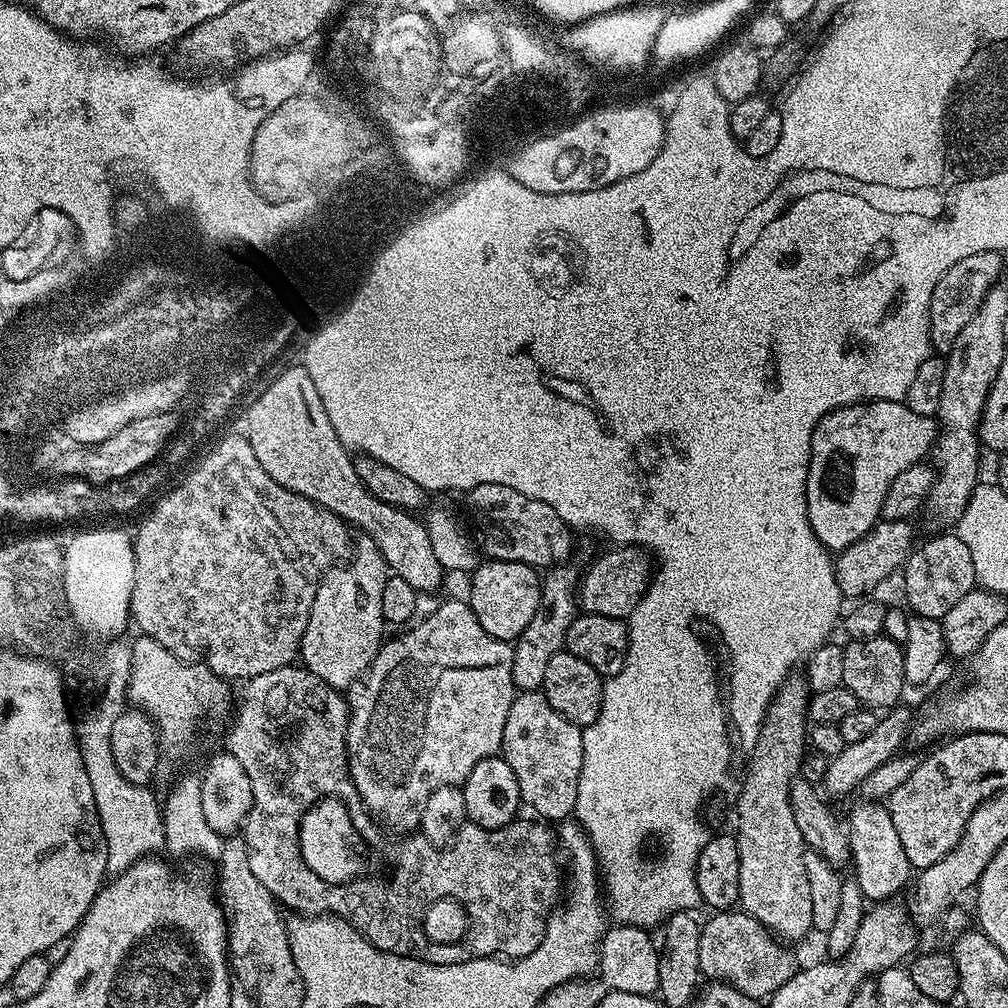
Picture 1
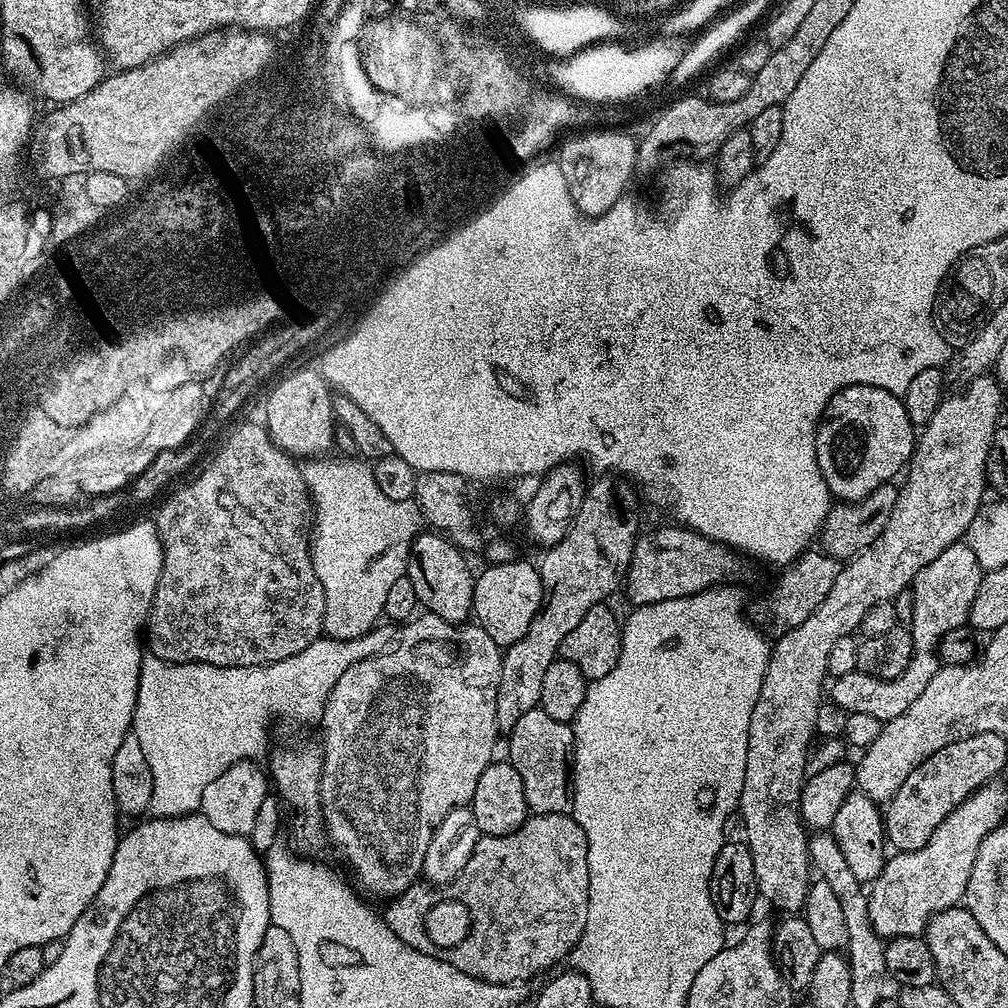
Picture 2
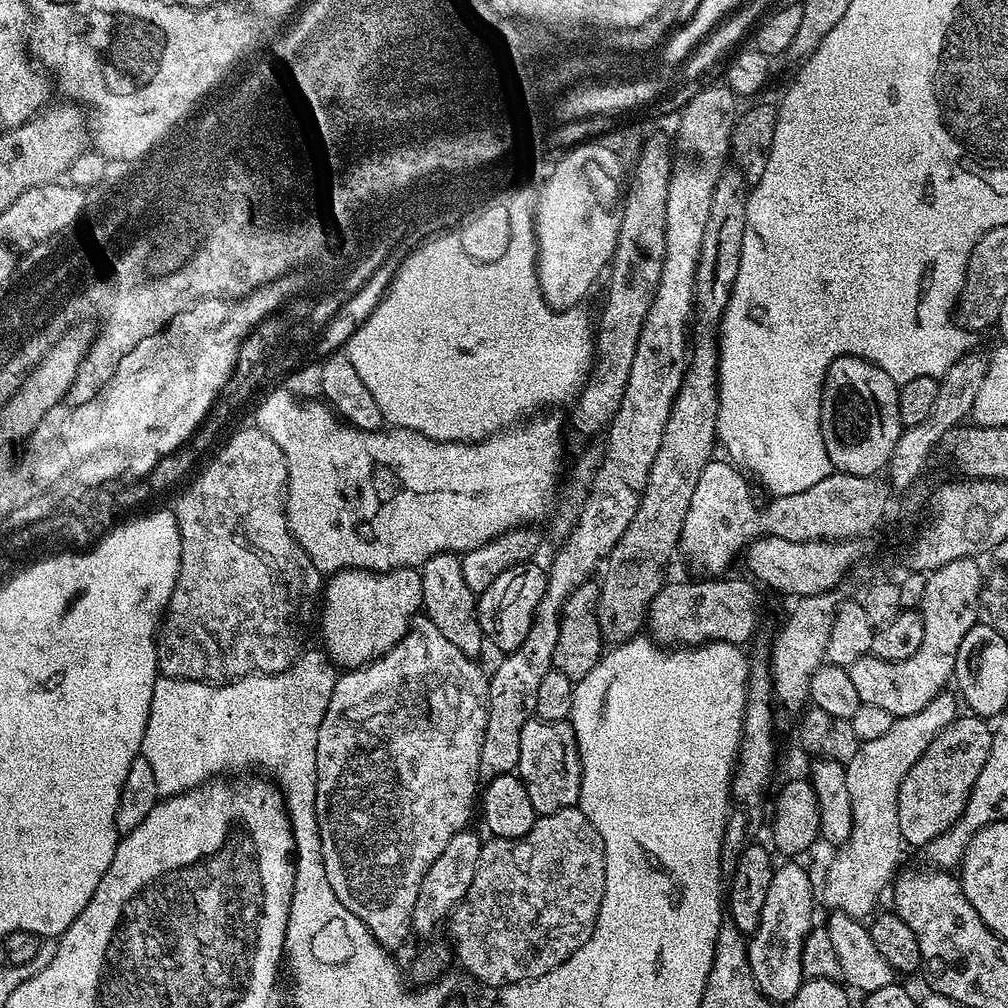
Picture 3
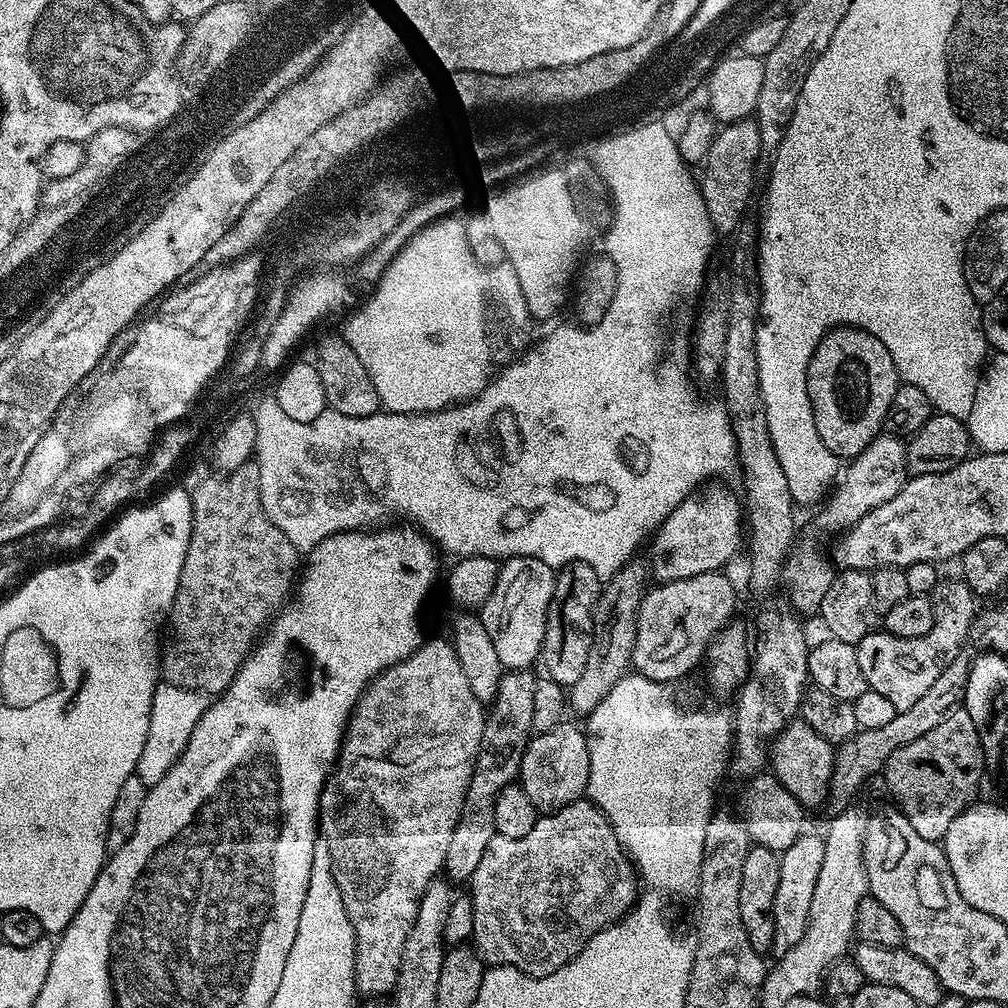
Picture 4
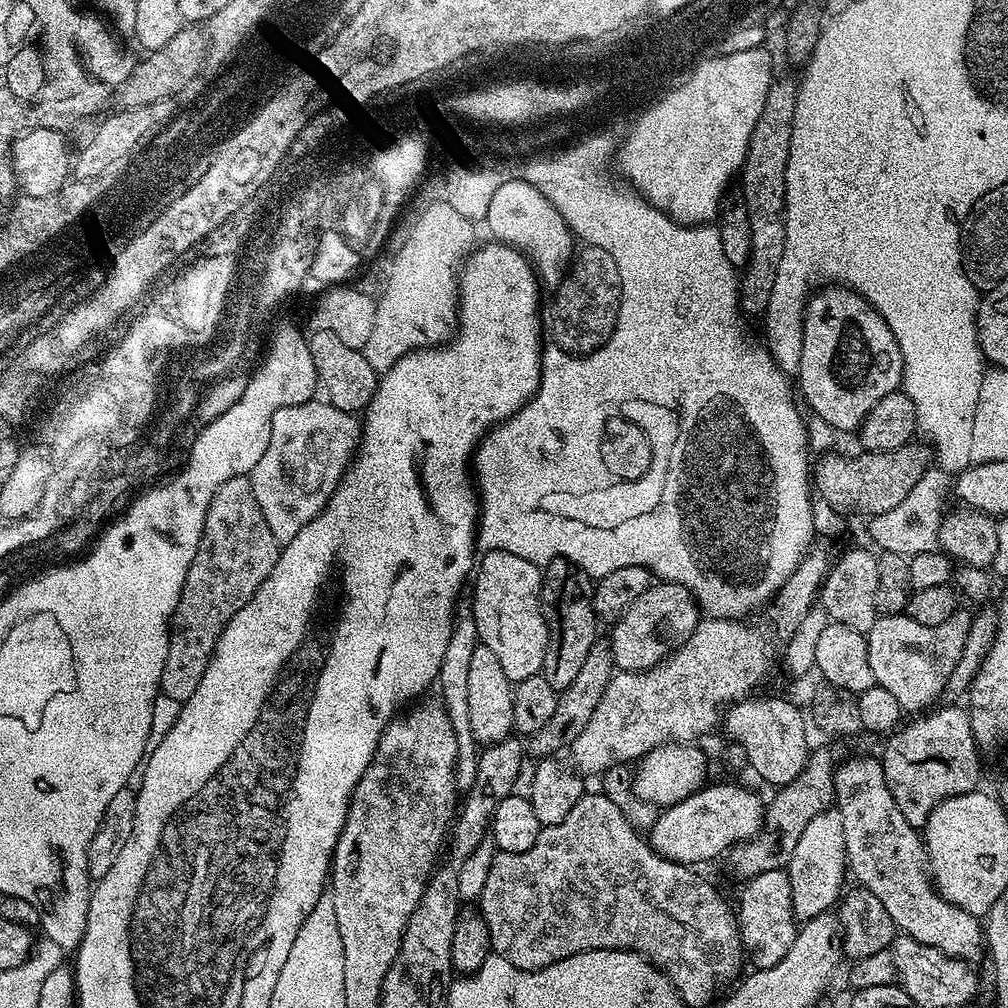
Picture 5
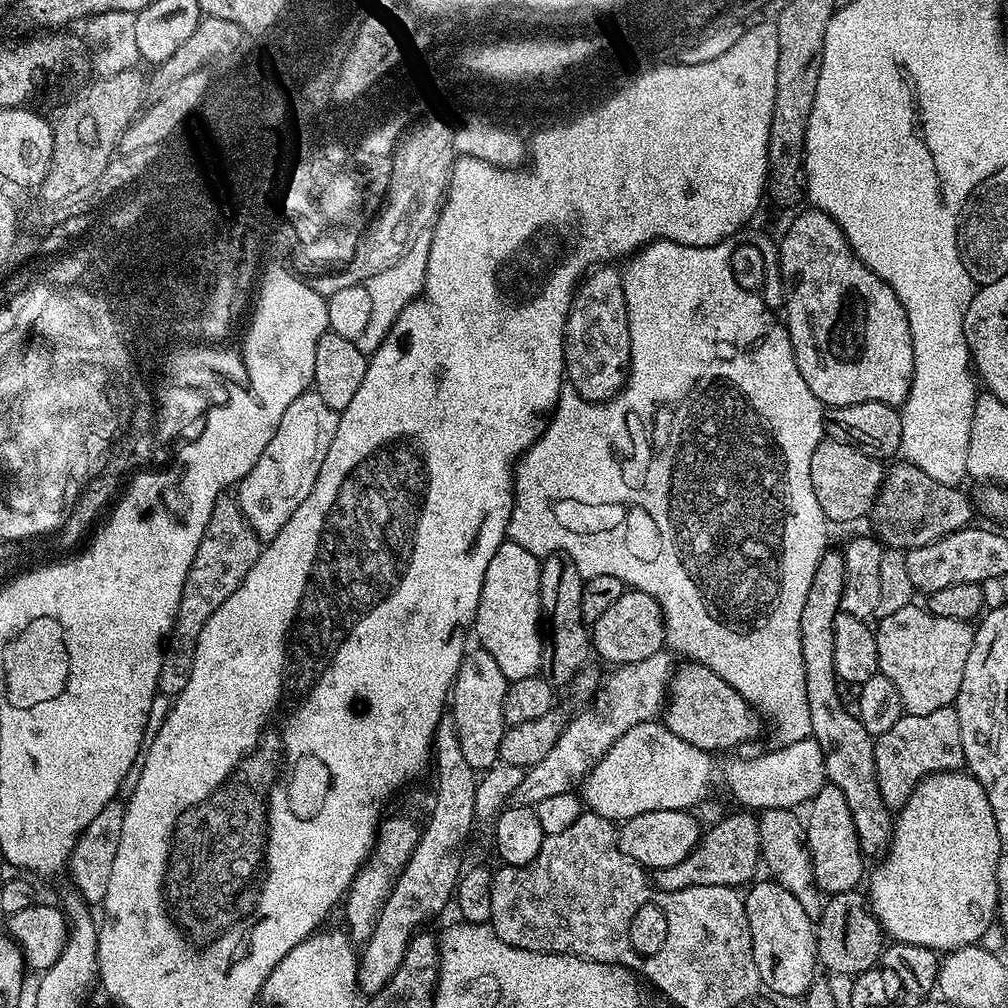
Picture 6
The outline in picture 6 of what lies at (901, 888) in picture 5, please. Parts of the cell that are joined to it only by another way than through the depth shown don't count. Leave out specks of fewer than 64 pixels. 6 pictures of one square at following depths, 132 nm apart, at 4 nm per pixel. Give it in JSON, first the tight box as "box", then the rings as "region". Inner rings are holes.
{"box":[802,550,894,857],"region":[[[829,550],[818,562],[818,570],[814,570],[814,582],[810,582],[810,594],[806,594],[806,606],[802,606],[802,666],[806,666],[806,700],[810,702],[811,737],[818,742],[825,755],[825,774],[827,779],[846,797],[850,806],[850,814],[854,818],[854,828],[858,834],[860,851],[865,857],[879,857],[887,852],[888,844],[892,841],[894,827],[893,813],[888,811],[886,802],[882,802],[882,794],[878,790],[878,778],[874,766],[874,737],[862,726],[860,717],[855,712],[848,712],[838,696],[840,681],[836,679],[834,670],[834,618],[841,612],[842,586],[846,582],[846,566],[844,557],[839,551]]]}

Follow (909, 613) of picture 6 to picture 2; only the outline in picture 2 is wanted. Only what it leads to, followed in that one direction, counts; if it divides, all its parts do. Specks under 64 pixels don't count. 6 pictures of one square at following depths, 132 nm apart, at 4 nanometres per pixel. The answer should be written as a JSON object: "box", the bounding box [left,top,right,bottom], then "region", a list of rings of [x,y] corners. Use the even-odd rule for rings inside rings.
{"box":[830,542,985,722],"region":[[[966,542],[946,546],[946,550],[942,550],[934,562],[930,562],[930,566],[922,566],[910,585],[914,602],[914,614],[910,621],[914,654],[910,666],[906,666],[898,678],[889,680],[874,678],[859,670],[837,676],[830,684],[831,703],[844,712],[870,714],[881,722],[898,718],[898,714],[906,714],[906,710],[914,706],[918,694],[926,690],[930,678],[934,678],[942,666],[939,654],[942,638],[950,634],[950,630],[965,627],[969,623],[974,598],[978,598],[978,586],[984,580],[984,574],[985,569],[980,567],[974,550],[970,550]]]}

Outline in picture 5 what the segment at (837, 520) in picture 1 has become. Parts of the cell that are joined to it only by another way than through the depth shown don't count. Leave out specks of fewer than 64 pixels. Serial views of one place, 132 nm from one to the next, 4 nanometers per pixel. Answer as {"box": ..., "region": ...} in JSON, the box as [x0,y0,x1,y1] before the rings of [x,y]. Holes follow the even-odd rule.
{"box":[798,286,904,433],"region":[[[824,286],[813,291],[804,305],[799,376],[798,392],[812,407],[811,415],[835,428],[837,433],[855,433],[866,414],[870,414],[886,394],[901,387],[904,378],[902,350],[894,334],[890,334],[890,326],[886,326],[884,319],[859,294],[843,286]]]}

